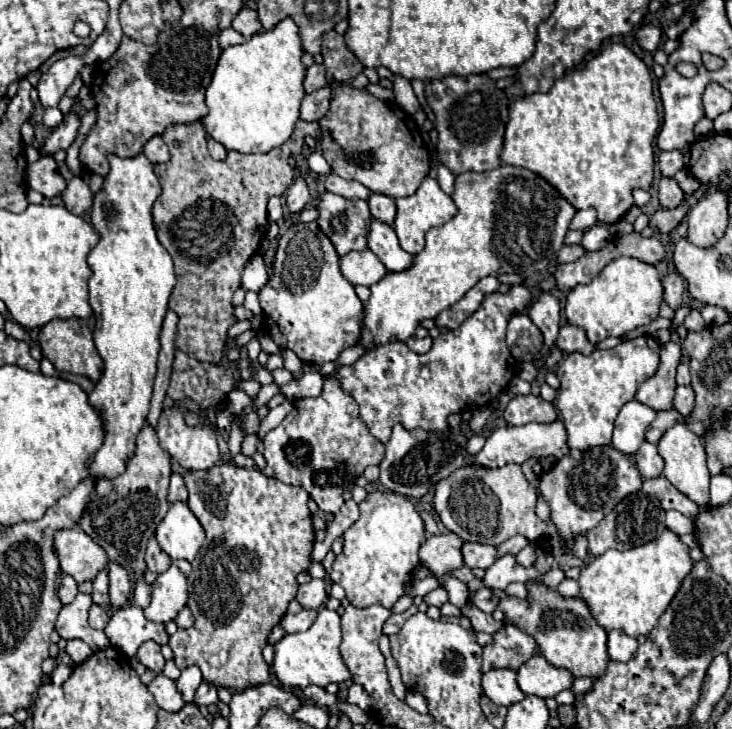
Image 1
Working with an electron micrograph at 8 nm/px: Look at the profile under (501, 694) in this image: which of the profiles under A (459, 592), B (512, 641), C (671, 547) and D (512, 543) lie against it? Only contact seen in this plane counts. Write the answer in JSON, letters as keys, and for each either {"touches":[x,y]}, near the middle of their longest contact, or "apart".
{"A":"apart","B":{"touches":[501,667]},"C":"apart","D":"apart"}

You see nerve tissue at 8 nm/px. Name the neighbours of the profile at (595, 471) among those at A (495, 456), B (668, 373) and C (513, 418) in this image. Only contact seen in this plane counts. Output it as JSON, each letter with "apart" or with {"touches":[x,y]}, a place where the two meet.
{"A":{"touches":[563,455]},"B":"apart","C":"apart"}

